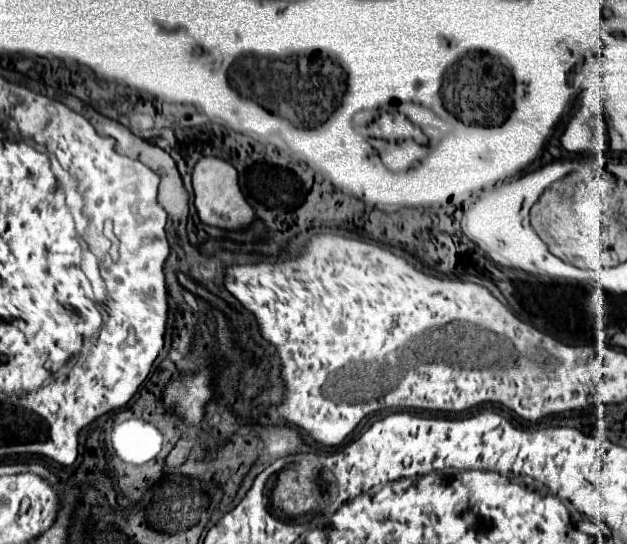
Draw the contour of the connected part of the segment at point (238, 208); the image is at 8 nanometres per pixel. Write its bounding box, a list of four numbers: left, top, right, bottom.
[192,156,254,230]

